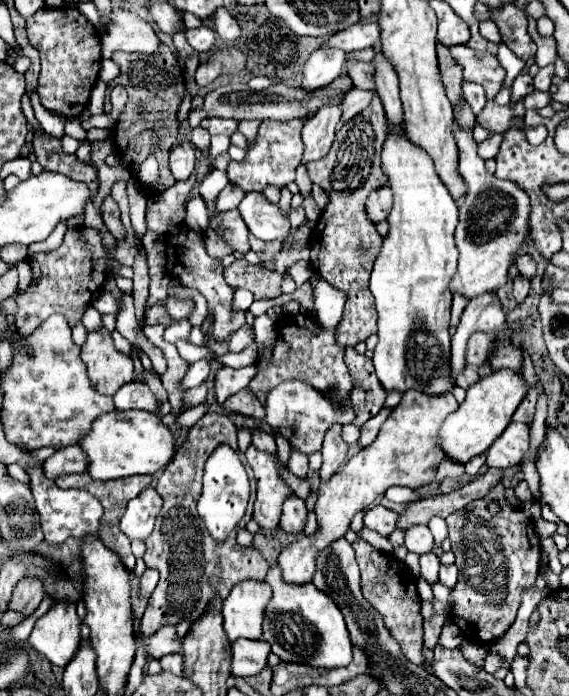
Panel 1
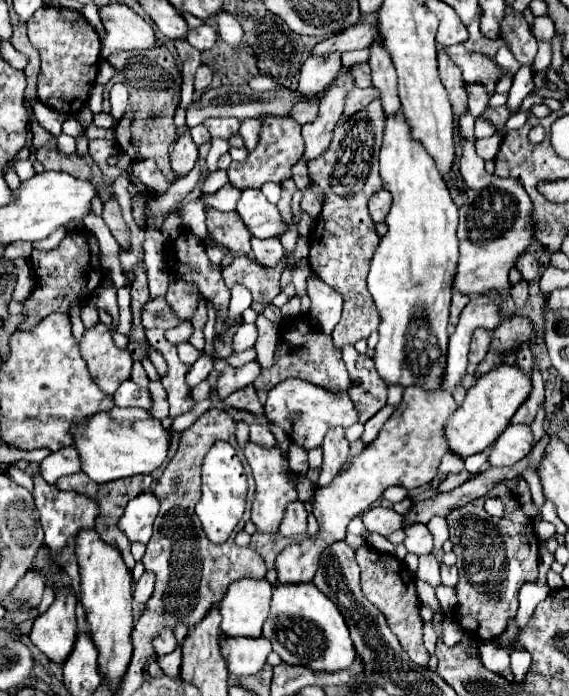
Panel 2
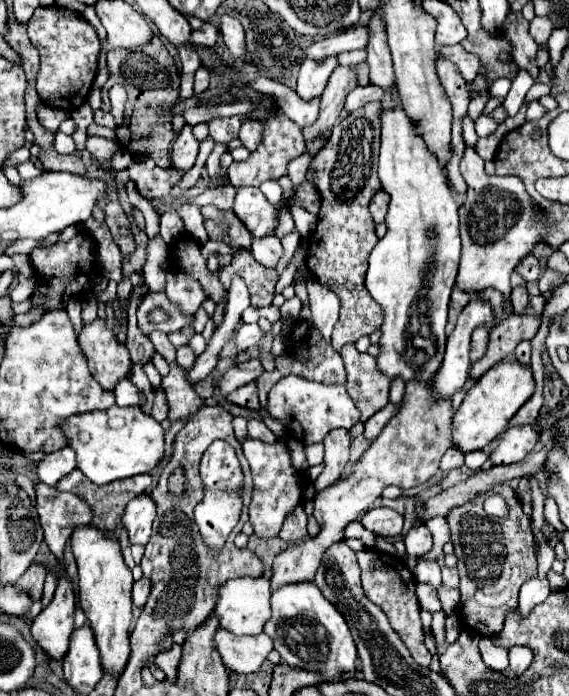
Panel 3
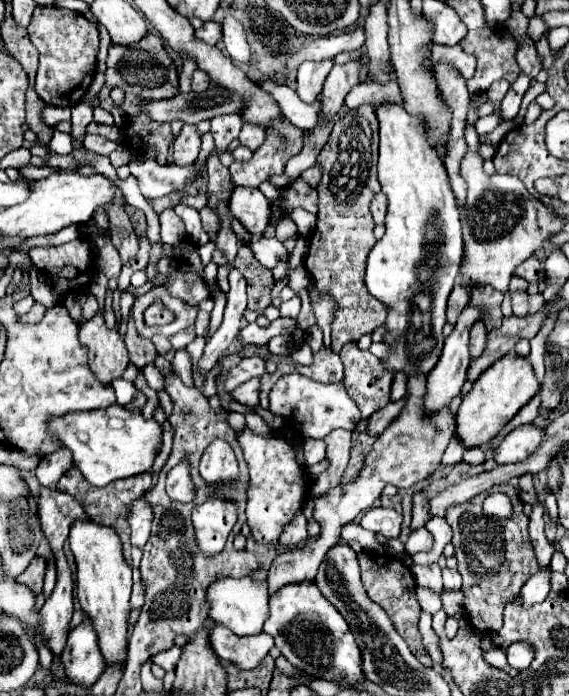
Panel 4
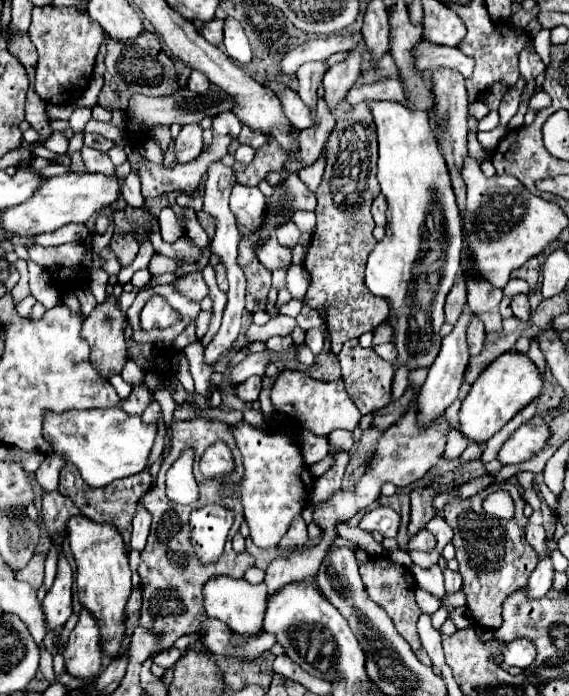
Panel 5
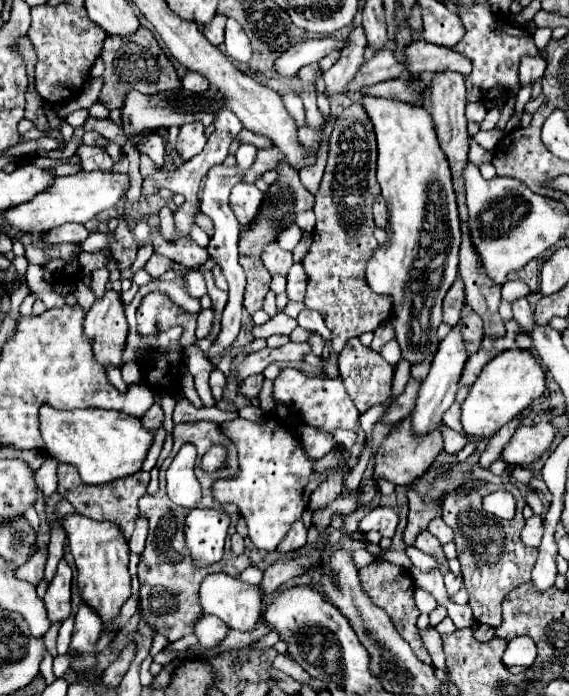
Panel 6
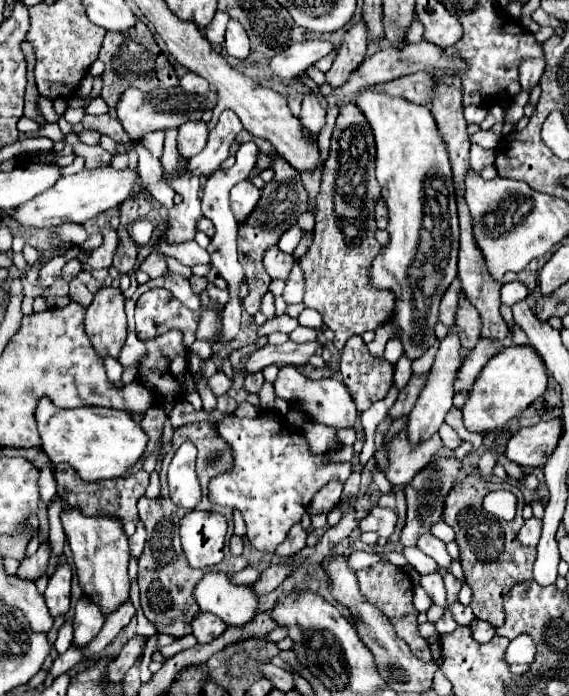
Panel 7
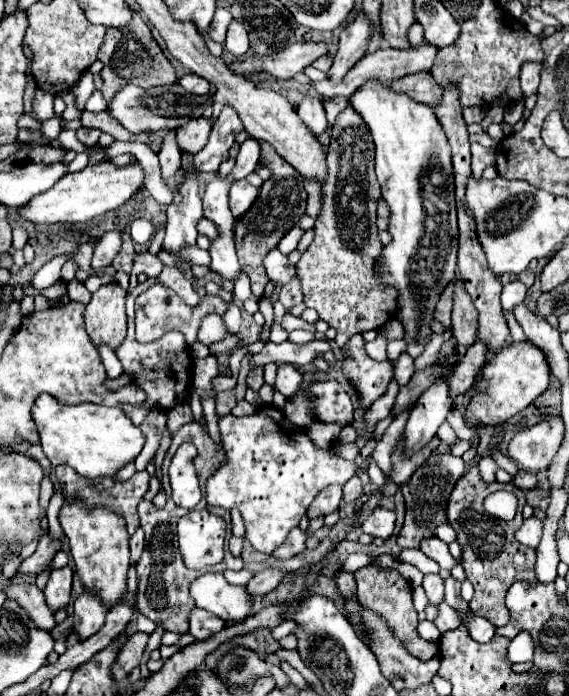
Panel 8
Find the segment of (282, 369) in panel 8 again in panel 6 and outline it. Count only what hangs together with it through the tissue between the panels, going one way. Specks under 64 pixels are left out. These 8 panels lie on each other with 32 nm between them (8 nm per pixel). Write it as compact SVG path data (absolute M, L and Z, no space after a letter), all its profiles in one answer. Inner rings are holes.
M296 368L280 370L278 378L274 380L274 400L288 404L294 412L302 418L302 422L324 428L324 430L338 430L338 428L354 428L360 412L356 410L354 402L350 400L344 384L340 378L310 378Z

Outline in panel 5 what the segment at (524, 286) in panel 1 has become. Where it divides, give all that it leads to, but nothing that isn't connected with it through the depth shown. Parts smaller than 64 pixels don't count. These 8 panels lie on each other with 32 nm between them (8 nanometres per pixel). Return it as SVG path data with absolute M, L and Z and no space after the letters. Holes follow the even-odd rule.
M520 294L520 296L516 296L512 300L512 310L514 310L514 316L518 320L528 322L528 318L530 318L530 304L528 304L528 298L524 294Z

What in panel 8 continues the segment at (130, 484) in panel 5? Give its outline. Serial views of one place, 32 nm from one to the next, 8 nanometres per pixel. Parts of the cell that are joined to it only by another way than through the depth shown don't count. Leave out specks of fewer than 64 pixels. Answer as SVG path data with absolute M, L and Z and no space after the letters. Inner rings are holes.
M56 466L54 470L56 478L60 480L60 486L62 486L62 494L66 500L70 498L80 498L86 502L88 508L94 508L94 506L106 506L106 508L112 508L116 510L118 514L124 516L126 520L126 526L128 526L128 534L134 534L138 530L138 516L136 516L136 506L138 502L144 498L144 494L148 492L148 482L150 482L150 476L148 472L136 472L136 476L132 476L132 480L126 480L126 482L116 482L112 478L96 478L96 480L88 480L84 476L80 476L74 468L68 468L68 466Z

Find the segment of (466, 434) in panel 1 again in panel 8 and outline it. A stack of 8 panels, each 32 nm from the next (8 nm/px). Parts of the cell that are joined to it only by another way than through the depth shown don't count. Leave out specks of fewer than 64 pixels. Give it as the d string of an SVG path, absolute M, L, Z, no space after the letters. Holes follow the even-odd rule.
M512 342L504 346L486 366L480 382L478 394L472 396L472 402L468 406L466 418L472 424L484 424L494 426L500 422L506 422L508 418L522 412L534 398L538 398L544 390L548 390L550 384L550 364L546 360L546 354L532 342Z

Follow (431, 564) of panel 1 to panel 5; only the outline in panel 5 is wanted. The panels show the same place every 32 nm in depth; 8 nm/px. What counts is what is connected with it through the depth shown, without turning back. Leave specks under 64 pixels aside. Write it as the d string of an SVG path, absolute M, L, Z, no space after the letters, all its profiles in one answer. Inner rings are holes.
M434 564L434 566L428 568L428 570L422 570L422 568L418 568L418 566L412 566L410 570L412 570L412 576L414 576L418 588L428 590L428 592L434 594L436 598L444 600L446 590L444 590L444 580L442 580L442 570L438 568L438 564Z

